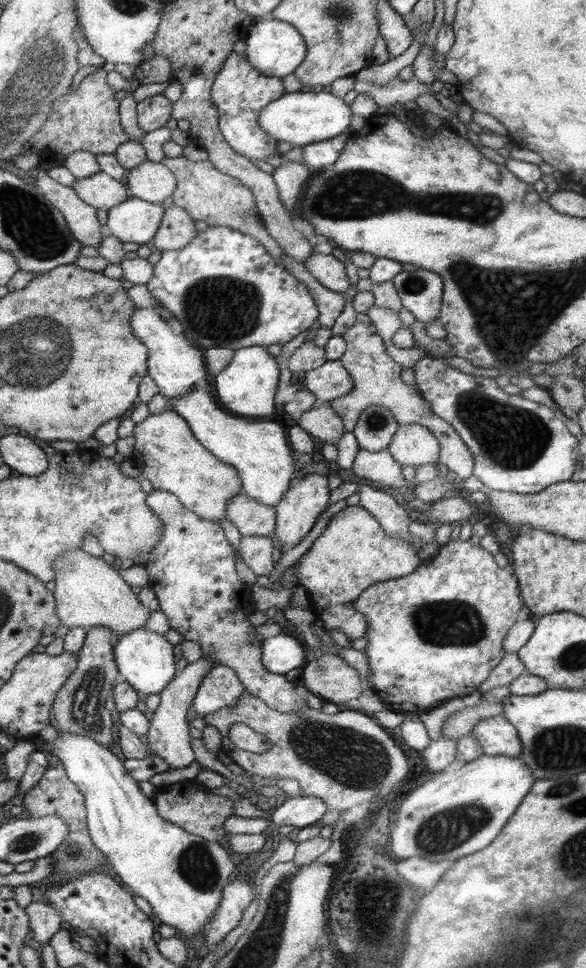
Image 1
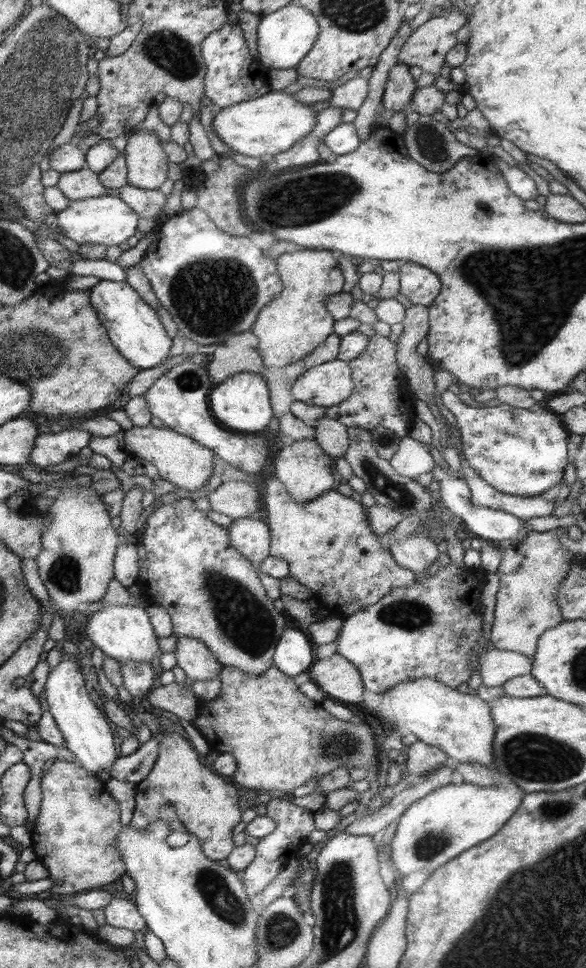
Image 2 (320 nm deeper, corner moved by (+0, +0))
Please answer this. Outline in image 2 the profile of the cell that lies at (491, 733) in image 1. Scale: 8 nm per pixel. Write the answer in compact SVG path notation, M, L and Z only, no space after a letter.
M429 677L398 682L380 695L381 702L374 713L376 716L399 728L402 734L413 734L417 741L439 748L448 756L450 764L491 762L495 727L490 706L481 697L458 692L457 688L446 687Z

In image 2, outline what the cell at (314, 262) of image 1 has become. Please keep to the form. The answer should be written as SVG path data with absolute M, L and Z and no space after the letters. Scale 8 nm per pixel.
M301 249L297 252L283 253L274 261L276 262L281 290L273 295L273 300L269 300L263 310L257 314L250 331L257 337L259 352L263 357L263 365L266 368L283 369L315 351L315 348L332 334L331 329L333 329L334 321L325 310L325 301L327 301L328 296L342 292L343 277L341 276L341 269L339 269L336 255L330 251Z

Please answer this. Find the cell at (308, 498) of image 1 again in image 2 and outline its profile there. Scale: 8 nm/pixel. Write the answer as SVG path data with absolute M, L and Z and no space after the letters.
M299 440L291 446L282 447L272 460L274 475L283 483L288 495L297 503L303 504L317 498L320 494L333 488L331 475L331 457L329 457L315 440Z

